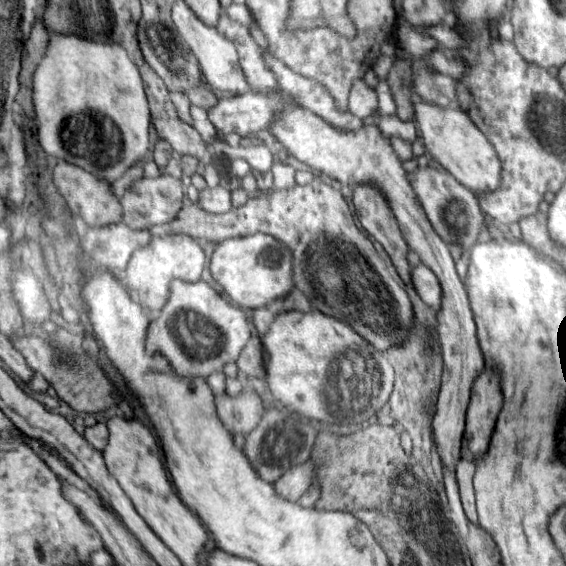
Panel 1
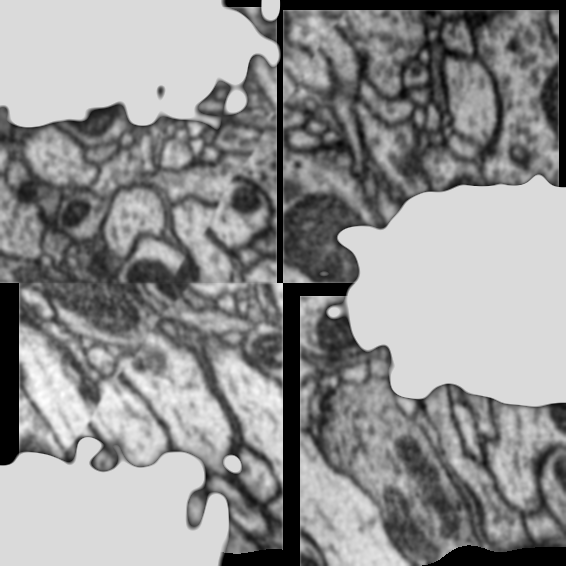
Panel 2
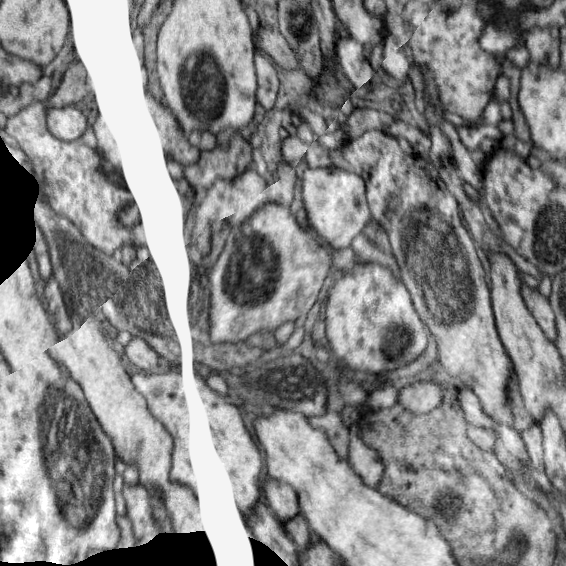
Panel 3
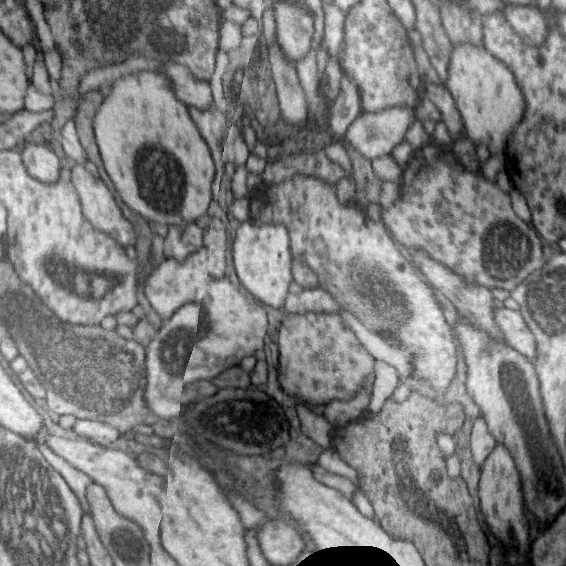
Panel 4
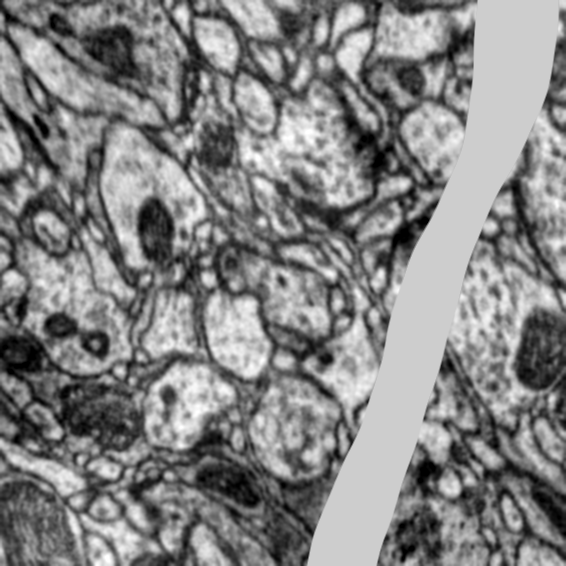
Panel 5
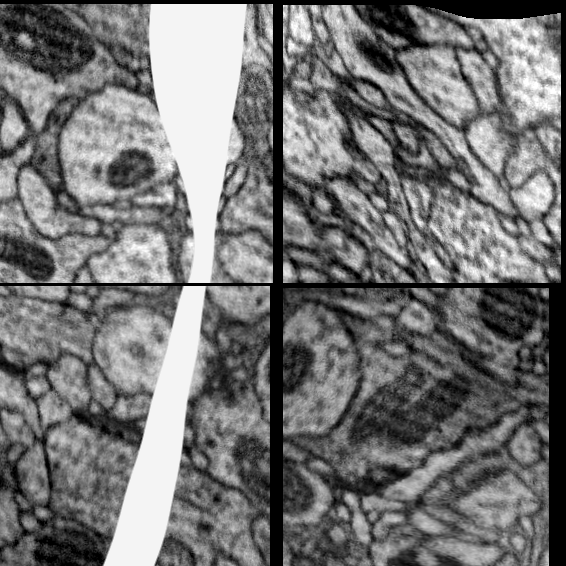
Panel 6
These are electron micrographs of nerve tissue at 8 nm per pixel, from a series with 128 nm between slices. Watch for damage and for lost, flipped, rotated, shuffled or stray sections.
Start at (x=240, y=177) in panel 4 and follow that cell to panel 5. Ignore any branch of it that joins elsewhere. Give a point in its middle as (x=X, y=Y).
(x=203, y=261)

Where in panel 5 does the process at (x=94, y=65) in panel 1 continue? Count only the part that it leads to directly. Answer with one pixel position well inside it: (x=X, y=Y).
(x=152, y=208)

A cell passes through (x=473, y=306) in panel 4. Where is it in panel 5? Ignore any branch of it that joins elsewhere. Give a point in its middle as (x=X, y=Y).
(x=519, y=446)

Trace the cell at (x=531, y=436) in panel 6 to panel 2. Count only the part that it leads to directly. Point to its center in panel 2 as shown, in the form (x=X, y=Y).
(x=466, y=424)

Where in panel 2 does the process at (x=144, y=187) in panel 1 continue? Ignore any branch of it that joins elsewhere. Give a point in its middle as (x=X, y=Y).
(x=123, y=168)

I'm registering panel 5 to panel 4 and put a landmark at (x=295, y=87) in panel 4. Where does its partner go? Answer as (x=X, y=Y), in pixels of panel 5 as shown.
(x=262, y=169)

